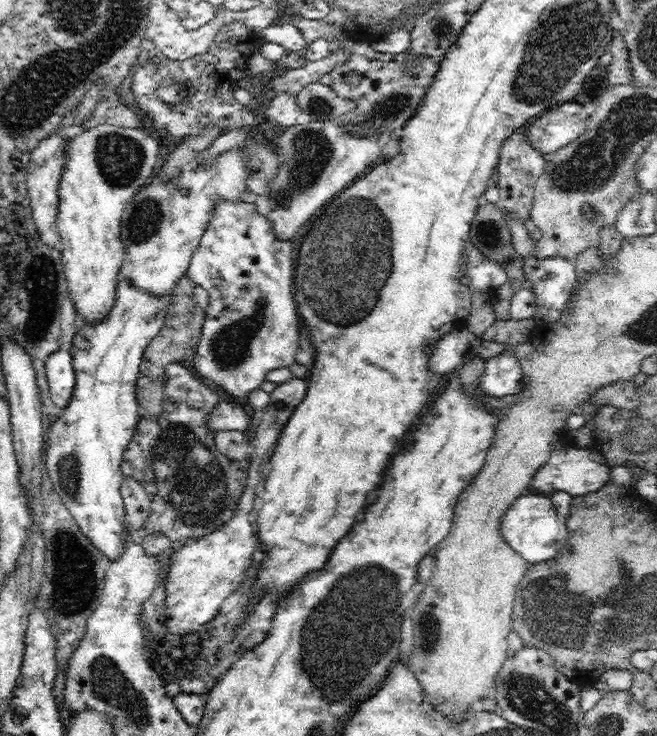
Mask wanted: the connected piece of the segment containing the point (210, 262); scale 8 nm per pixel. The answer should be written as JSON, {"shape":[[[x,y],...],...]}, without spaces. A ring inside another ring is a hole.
{"shape":[[[218,200],[214,212],[212,212],[212,218],[208,222],[208,226],[201,236],[201,241],[198,245],[198,250],[194,252],[194,256],[190,261],[188,270],[186,270],[186,276],[202,288],[206,289],[209,294],[208,308],[206,308],[205,322],[202,328],[202,334],[200,336],[200,342],[198,342],[198,348],[196,348],[196,354],[192,358],[194,364],[192,370],[198,374],[205,382],[208,382],[212,387],[224,390],[229,400],[234,402],[245,403],[248,394],[252,390],[256,390],[259,386],[266,381],[266,375],[272,372],[274,369],[281,370],[292,364],[295,361],[296,348],[298,348],[298,340],[300,340],[300,333],[298,332],[300,314],[296,304],[293,303],[292,294],[294,293],[295,286],[295,273],[294,273],[294,260],[296,260],[297,253],[294,252],[294,248],[290,241],[285,241],[276,238],[276,235],[272,232],[271,223],[262,215],[258,213],[255,204],[248,202],[227,202],[226,200]]]}

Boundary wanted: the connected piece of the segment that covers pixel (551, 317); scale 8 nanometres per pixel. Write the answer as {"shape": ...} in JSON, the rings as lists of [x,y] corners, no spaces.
{"shape":[[[529,257],[523,260],[526,284],[536,295],[536,305],[540,308],[537,318],[557,322],[558,316],[568,303],[570,292],[577,284],[575,262],[556,257],[539,260]]]}

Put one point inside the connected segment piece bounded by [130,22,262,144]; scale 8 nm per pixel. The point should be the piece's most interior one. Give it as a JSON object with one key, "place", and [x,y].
{"place":[158,85]}

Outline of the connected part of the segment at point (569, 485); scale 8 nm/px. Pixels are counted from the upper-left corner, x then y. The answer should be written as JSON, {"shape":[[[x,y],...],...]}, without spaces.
{"shape":[[[561,437],[553,444],[548,462],[533,476],[530,486],[547,495],[554,491],[564,491],[572,496],[594,493],[609,481],[611,467],[606,459],[595,448],[573,448],[567,437]]]}

